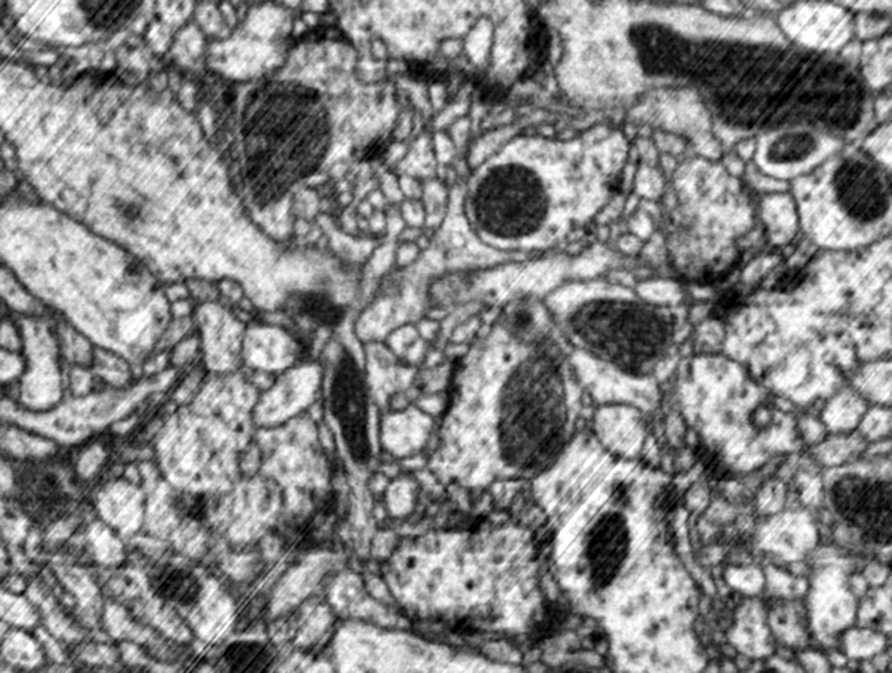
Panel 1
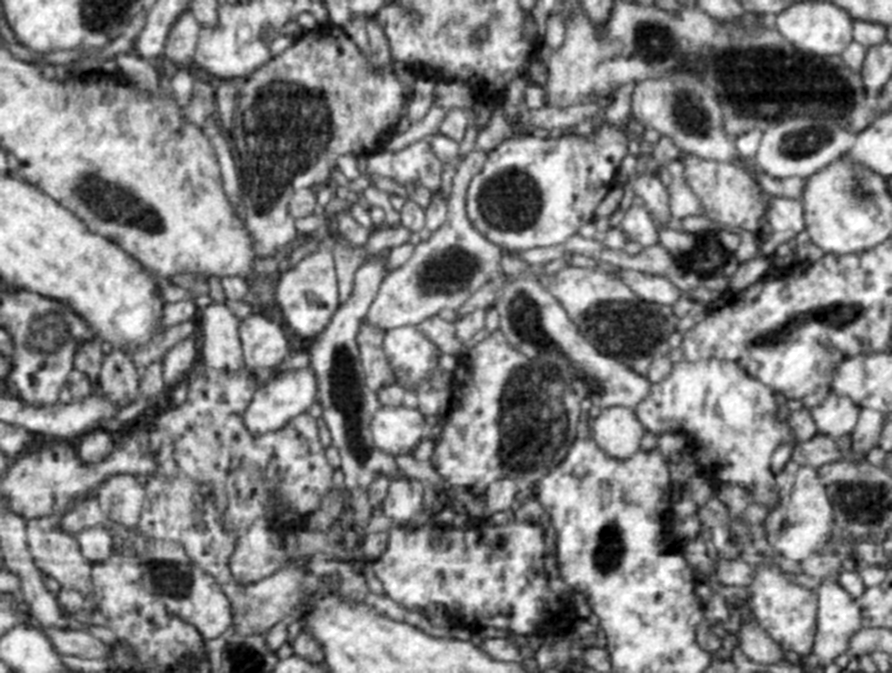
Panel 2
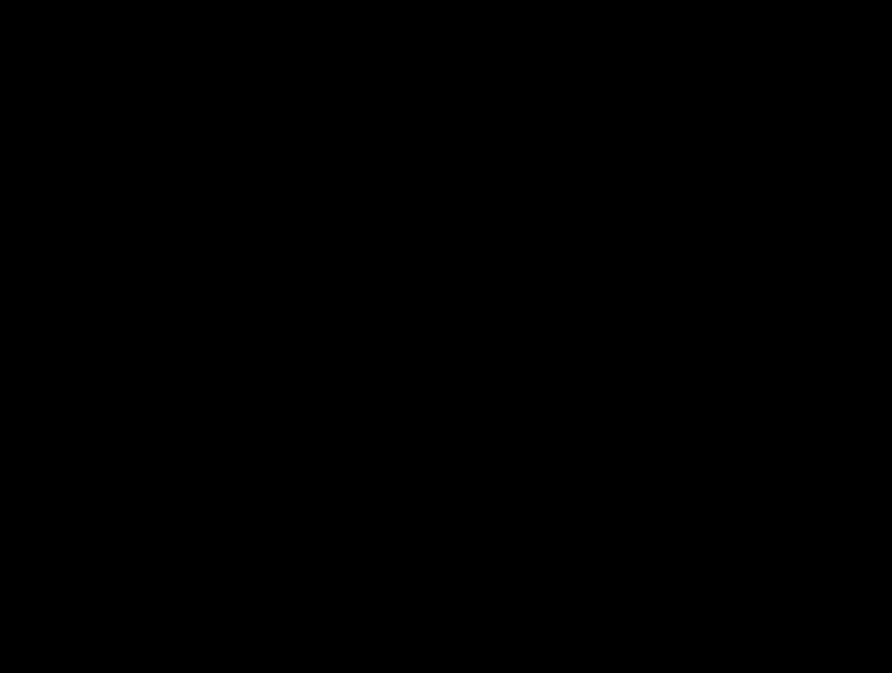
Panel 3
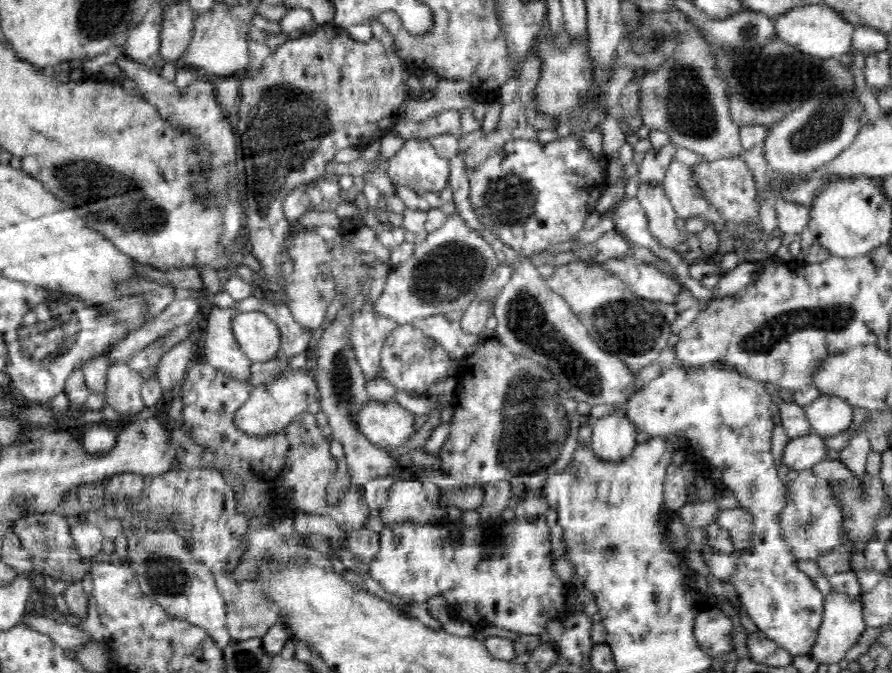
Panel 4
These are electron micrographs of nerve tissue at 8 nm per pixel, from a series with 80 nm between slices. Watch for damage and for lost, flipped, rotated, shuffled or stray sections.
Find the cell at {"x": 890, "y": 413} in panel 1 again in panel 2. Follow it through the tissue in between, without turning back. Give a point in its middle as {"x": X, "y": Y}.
{"x": 871, "y": 423}

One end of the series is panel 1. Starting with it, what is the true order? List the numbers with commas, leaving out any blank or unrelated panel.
1, 2, 4

